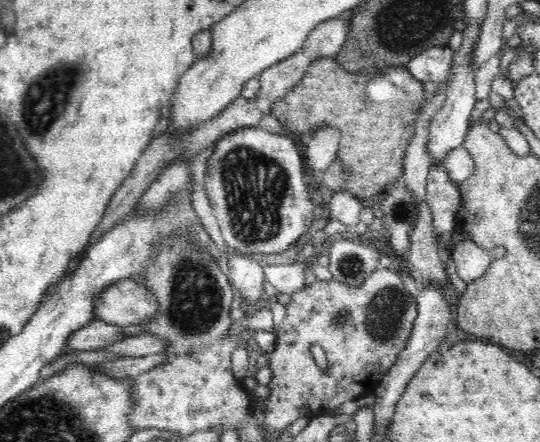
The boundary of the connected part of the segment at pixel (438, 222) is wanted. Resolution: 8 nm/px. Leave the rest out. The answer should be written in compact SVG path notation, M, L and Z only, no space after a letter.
M442 161L439 165L432 165L425 182L425 197L433 216L433 231L435 240L438 240L440 234L448 232L454 233L456 222L458 222L458 212L462 208L462 197L460 197L460 189L458 183L454 183L446 171L446 165Z

